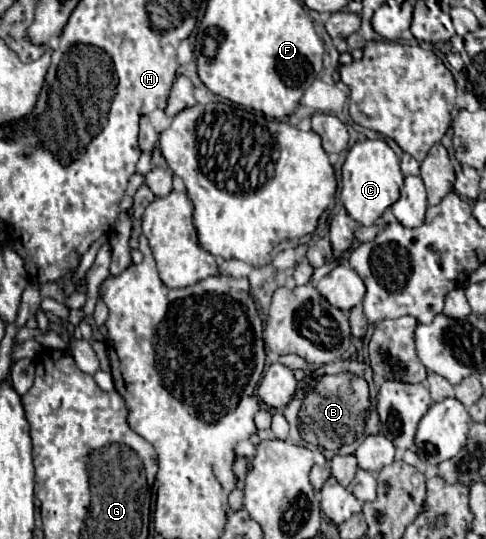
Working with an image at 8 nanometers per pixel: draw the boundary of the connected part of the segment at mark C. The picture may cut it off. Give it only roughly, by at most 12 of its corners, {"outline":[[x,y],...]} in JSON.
{"outline":[[358,141],[342,165],[342,203],[372,225],[398,201],[400,159]]}

